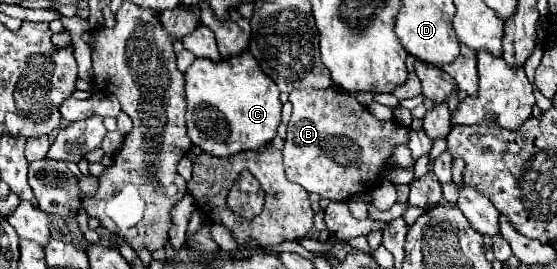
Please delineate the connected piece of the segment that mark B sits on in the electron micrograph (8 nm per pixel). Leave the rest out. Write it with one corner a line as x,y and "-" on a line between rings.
332,86
326,90
292,90
290,102
294,106
292,118
288,122
288,136
284,144
284,166
290,182
300,184
308,192
316,192
332,202
346,202
352,196
362,196
370,190
374,180
384,176
382,166
392,156
396,144
408,142
408,128
396,122
376,120
366,106
348,96
346,92
336,92

